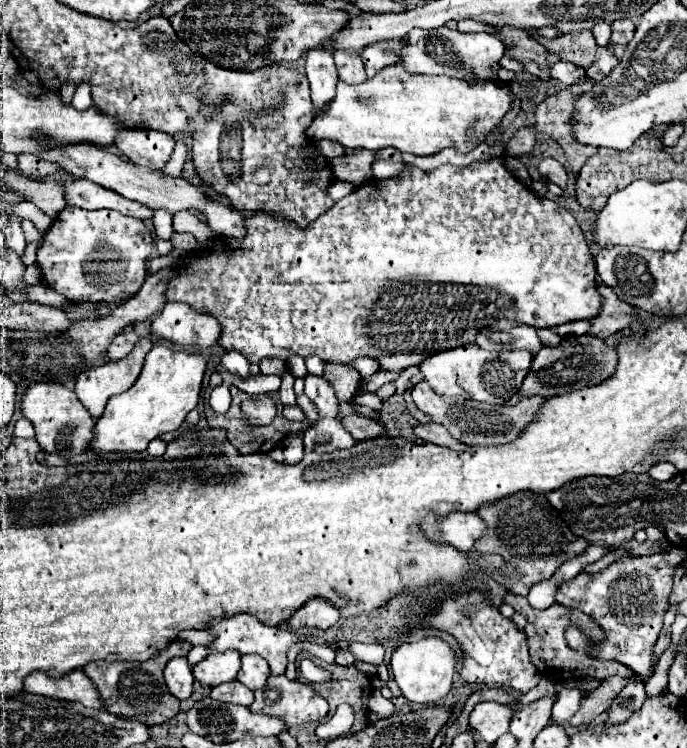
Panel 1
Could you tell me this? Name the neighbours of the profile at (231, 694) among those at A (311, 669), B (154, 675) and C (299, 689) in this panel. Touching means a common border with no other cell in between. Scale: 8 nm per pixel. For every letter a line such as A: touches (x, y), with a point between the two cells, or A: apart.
A: apart
B: apart
C: touches (253, 698)

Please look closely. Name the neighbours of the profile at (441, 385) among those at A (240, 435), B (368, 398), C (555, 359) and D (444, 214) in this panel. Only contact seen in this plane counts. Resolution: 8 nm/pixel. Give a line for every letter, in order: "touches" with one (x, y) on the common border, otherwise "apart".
A: apart
B: apart
C: touches (528, 371)
D: touches (445, 350)

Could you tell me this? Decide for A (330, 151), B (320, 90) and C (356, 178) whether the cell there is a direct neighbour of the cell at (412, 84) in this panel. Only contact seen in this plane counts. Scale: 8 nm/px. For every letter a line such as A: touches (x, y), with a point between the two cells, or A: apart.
A: touches (331, 140)
B: touches (331, 100)
C: touches (364, 148)

